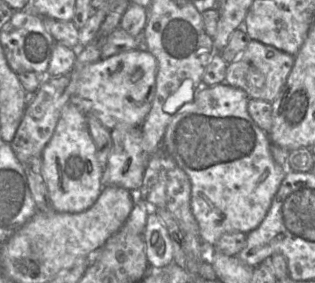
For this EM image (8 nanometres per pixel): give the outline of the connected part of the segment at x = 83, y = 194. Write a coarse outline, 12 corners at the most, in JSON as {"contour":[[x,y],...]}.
{"contour":[[63,108],[41,158],[55,211],[104,188],[86,114]]}

